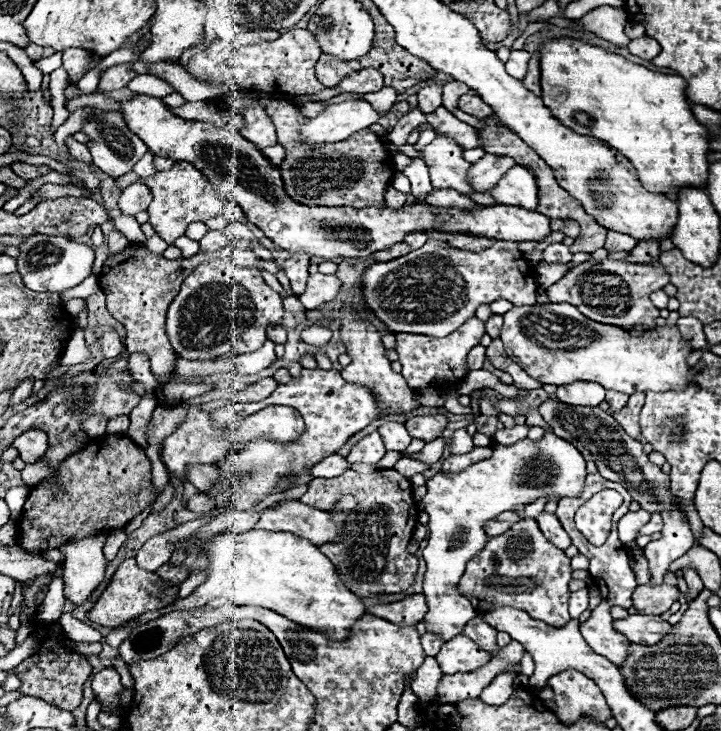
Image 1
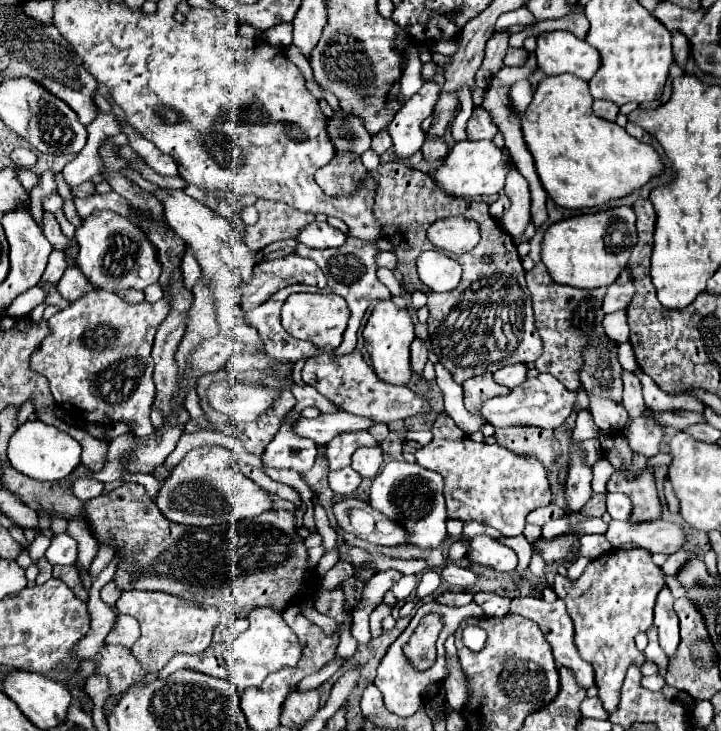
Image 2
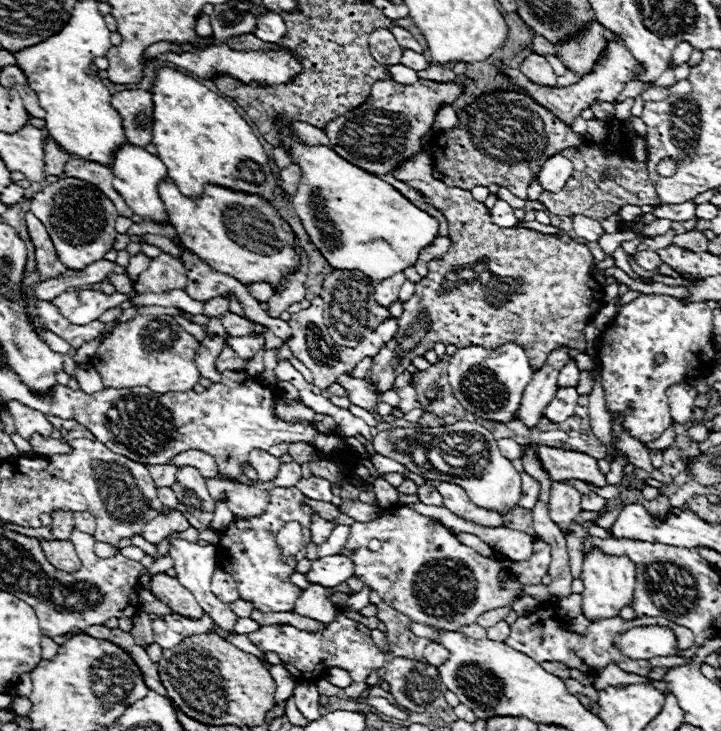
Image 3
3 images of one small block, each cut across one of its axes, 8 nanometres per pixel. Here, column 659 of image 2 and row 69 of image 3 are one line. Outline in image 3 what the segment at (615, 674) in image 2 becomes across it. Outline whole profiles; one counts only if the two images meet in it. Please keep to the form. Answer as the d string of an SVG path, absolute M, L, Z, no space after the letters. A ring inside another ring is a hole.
M592 20L588 30L580 32L572 40L556 44L554 48L556 48L556 54L560 56L560 62L566 66L568 72L584 76L592 72L606 44L608 44L608 38L606 38L604 26L598 20Z

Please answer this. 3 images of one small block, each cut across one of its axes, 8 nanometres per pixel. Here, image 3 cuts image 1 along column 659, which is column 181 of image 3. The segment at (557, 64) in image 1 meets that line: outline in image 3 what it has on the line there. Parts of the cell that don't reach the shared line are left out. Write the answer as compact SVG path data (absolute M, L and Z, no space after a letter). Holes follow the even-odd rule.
M156 68L150 92L154 102L152 144L166 164L168 178L184 196L202 196L204 184L210 182L274 198L278 174L270 168L270 158L254 130L230 102L174 68Z

